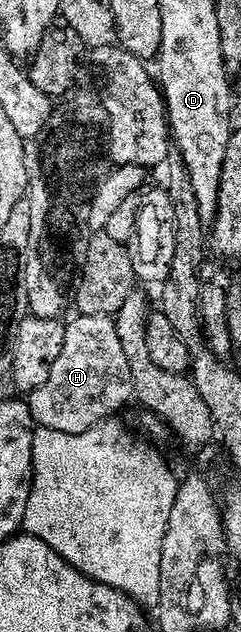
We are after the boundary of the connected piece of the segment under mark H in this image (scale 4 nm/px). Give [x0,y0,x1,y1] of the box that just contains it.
[26,311,131,431]

